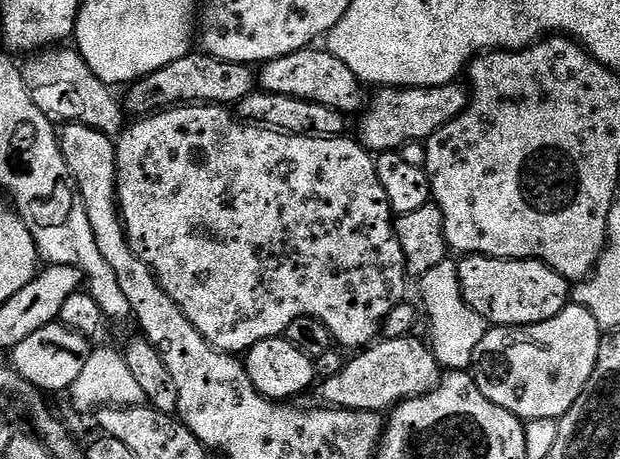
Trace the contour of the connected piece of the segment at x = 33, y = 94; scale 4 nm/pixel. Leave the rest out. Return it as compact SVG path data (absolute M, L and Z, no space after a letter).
M55 46L30 55L20 72L25 88L34 104L54 124L83 124L116 137L125 127L125 112L117 102L114 92L103 80L98 79L76 49Z

